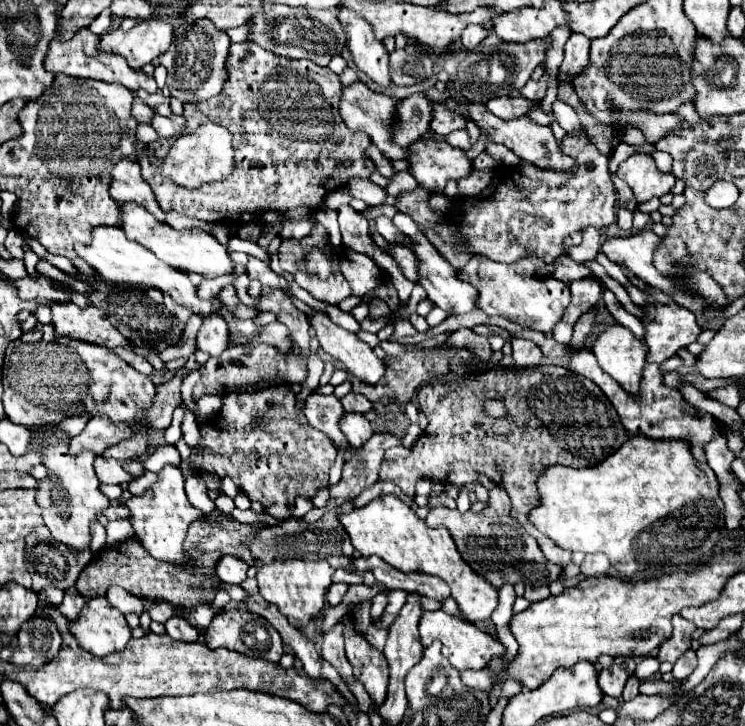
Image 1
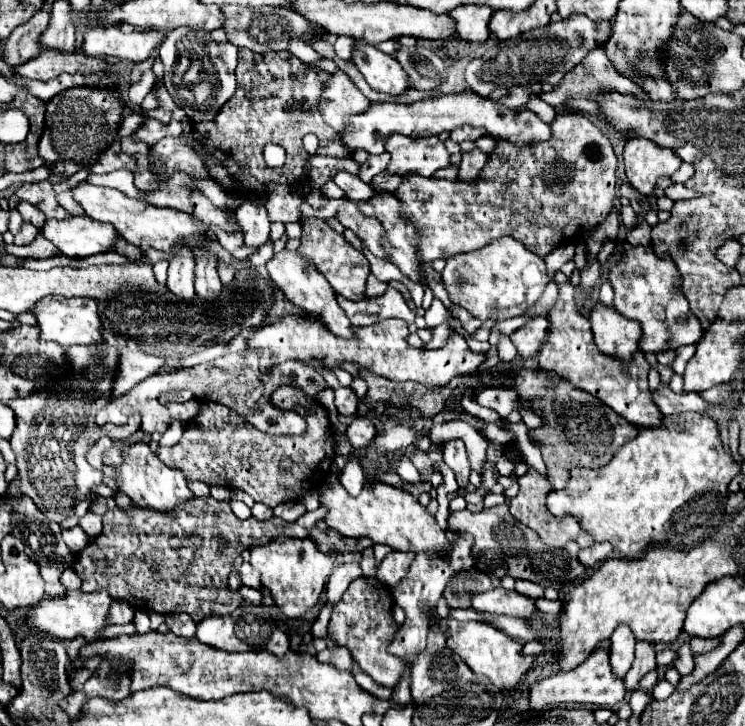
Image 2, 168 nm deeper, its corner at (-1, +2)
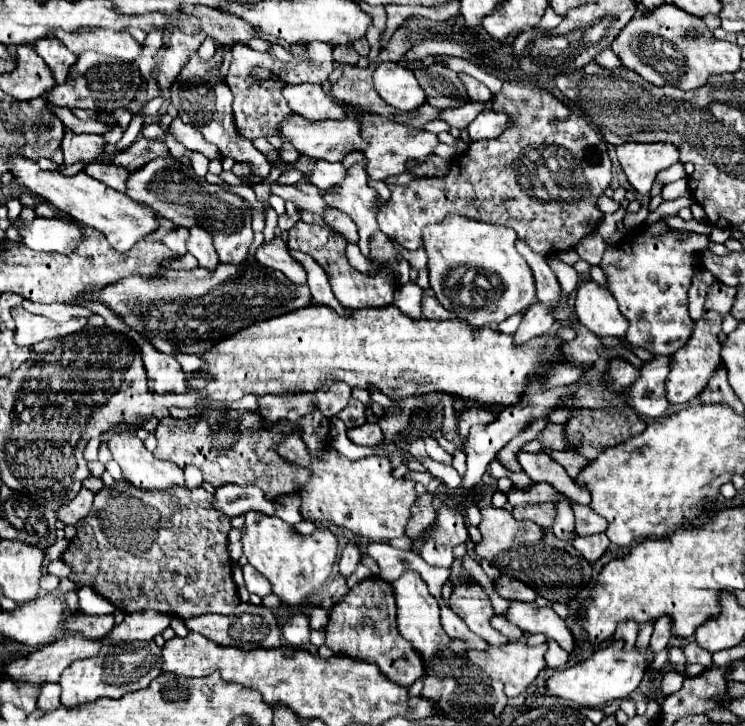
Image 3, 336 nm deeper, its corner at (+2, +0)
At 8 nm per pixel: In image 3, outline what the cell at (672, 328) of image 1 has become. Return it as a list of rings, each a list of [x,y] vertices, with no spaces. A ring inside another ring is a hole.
[[[657,221],[637,231],[633,239],[623,237],[615,249],[605,251],[601,269],[607,275],[607,289],[619,303],[619,311],[629,319],[625,339],[631,345],[649,349],[653,355],[673,355],[689,341],[695,325],[687,313],[687,289],[695,269],[693,255],[709,249],[709,243],[709,235],[699,233],[679,241],[675,229]]]

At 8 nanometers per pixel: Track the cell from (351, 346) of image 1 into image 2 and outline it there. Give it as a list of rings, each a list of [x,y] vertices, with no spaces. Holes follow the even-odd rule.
[[[282,249],[280,253],[274,253],[274,257],[266,263],[266,269],[272,277],[272,281],[284,291],[284,295],[298,305],[300,309],[304,309],[306,313],[318,315],[326,327],[330,327],[330,331],[334,331],[334,335],[342,335],[342,337],[350,337],[352,329],[350,329],[350,321],[346,317],[346,313],[342,311],[342,307],[336,301],[336,293],[332,291],[330,283],[326,281],[326,277],[322,273],[316,271],[314,263],[310,259],[306,259],[304,255],[300,255],[298,251],[290,251],[290,249]]]

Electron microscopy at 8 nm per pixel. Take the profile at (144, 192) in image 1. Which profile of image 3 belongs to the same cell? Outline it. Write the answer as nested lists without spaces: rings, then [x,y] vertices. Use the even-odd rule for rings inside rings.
[[[71,131],[63,137],[65,163],[95,163],[105,155],[105,139],[101,135],[75,135]]]

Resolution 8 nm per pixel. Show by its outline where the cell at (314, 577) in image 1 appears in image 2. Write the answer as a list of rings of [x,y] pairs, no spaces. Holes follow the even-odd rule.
[[[276,537],[268,545],[250,547],[250,563],[262,573],[262,585],[268,587],[286,617],[300,617],[316,605],[332,573],[334,559],[336,553],[322,553],[312,539]]]

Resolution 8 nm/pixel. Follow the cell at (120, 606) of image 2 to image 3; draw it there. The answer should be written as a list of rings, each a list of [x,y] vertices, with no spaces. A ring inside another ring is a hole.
[[[71,615],[65,623],[65,629],[67,631],[81,631],[85,637],[91,637],[91,639],[101,639],[105,637],[111,627],[115,623],[115,617],[113,615],[95,615],[95,617],[89,617],[89,615]]]

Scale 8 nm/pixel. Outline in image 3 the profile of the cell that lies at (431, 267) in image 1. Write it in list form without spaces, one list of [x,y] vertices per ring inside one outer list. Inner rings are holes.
[[[355,165],[347,171],[345,179],[335,187],[333,193],[325,191],[323,199],[327,205],[349,215],[359,231],[359,247],[365,257],[369,257],[369,243],[377,231],[377,211],[383,205],[379,193],[365,183],[367,173],[361,165]]]

